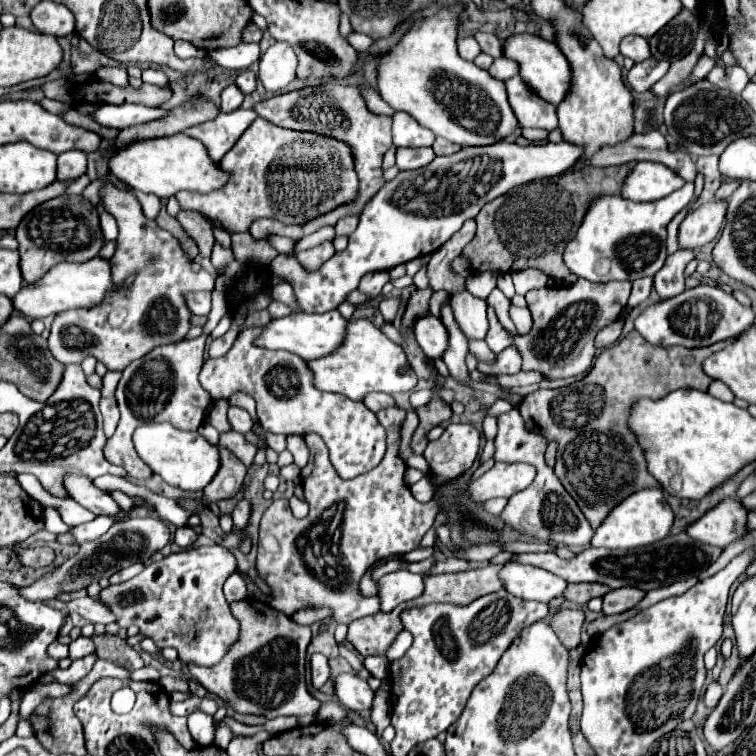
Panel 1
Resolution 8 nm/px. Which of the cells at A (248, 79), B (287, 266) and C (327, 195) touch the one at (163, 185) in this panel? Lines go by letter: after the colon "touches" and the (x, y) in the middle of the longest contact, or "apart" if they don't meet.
A: apart
B: apart
C: touches (209, 191)

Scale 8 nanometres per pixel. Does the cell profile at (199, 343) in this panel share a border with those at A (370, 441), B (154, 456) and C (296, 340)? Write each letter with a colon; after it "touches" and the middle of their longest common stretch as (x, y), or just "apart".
A: touches (200, 383)
B: touches (156, 422)
C: apart

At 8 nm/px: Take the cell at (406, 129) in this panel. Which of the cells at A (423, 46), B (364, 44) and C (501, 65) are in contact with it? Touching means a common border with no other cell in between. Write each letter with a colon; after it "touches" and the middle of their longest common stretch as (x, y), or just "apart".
A: touches (417, 121)
B: apart
C: apart

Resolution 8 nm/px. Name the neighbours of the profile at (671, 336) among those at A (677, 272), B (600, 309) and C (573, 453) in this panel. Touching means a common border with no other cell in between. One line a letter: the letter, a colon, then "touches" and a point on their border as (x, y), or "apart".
A: touches (673, 296)
B: apart
C: touches (678, 345)

